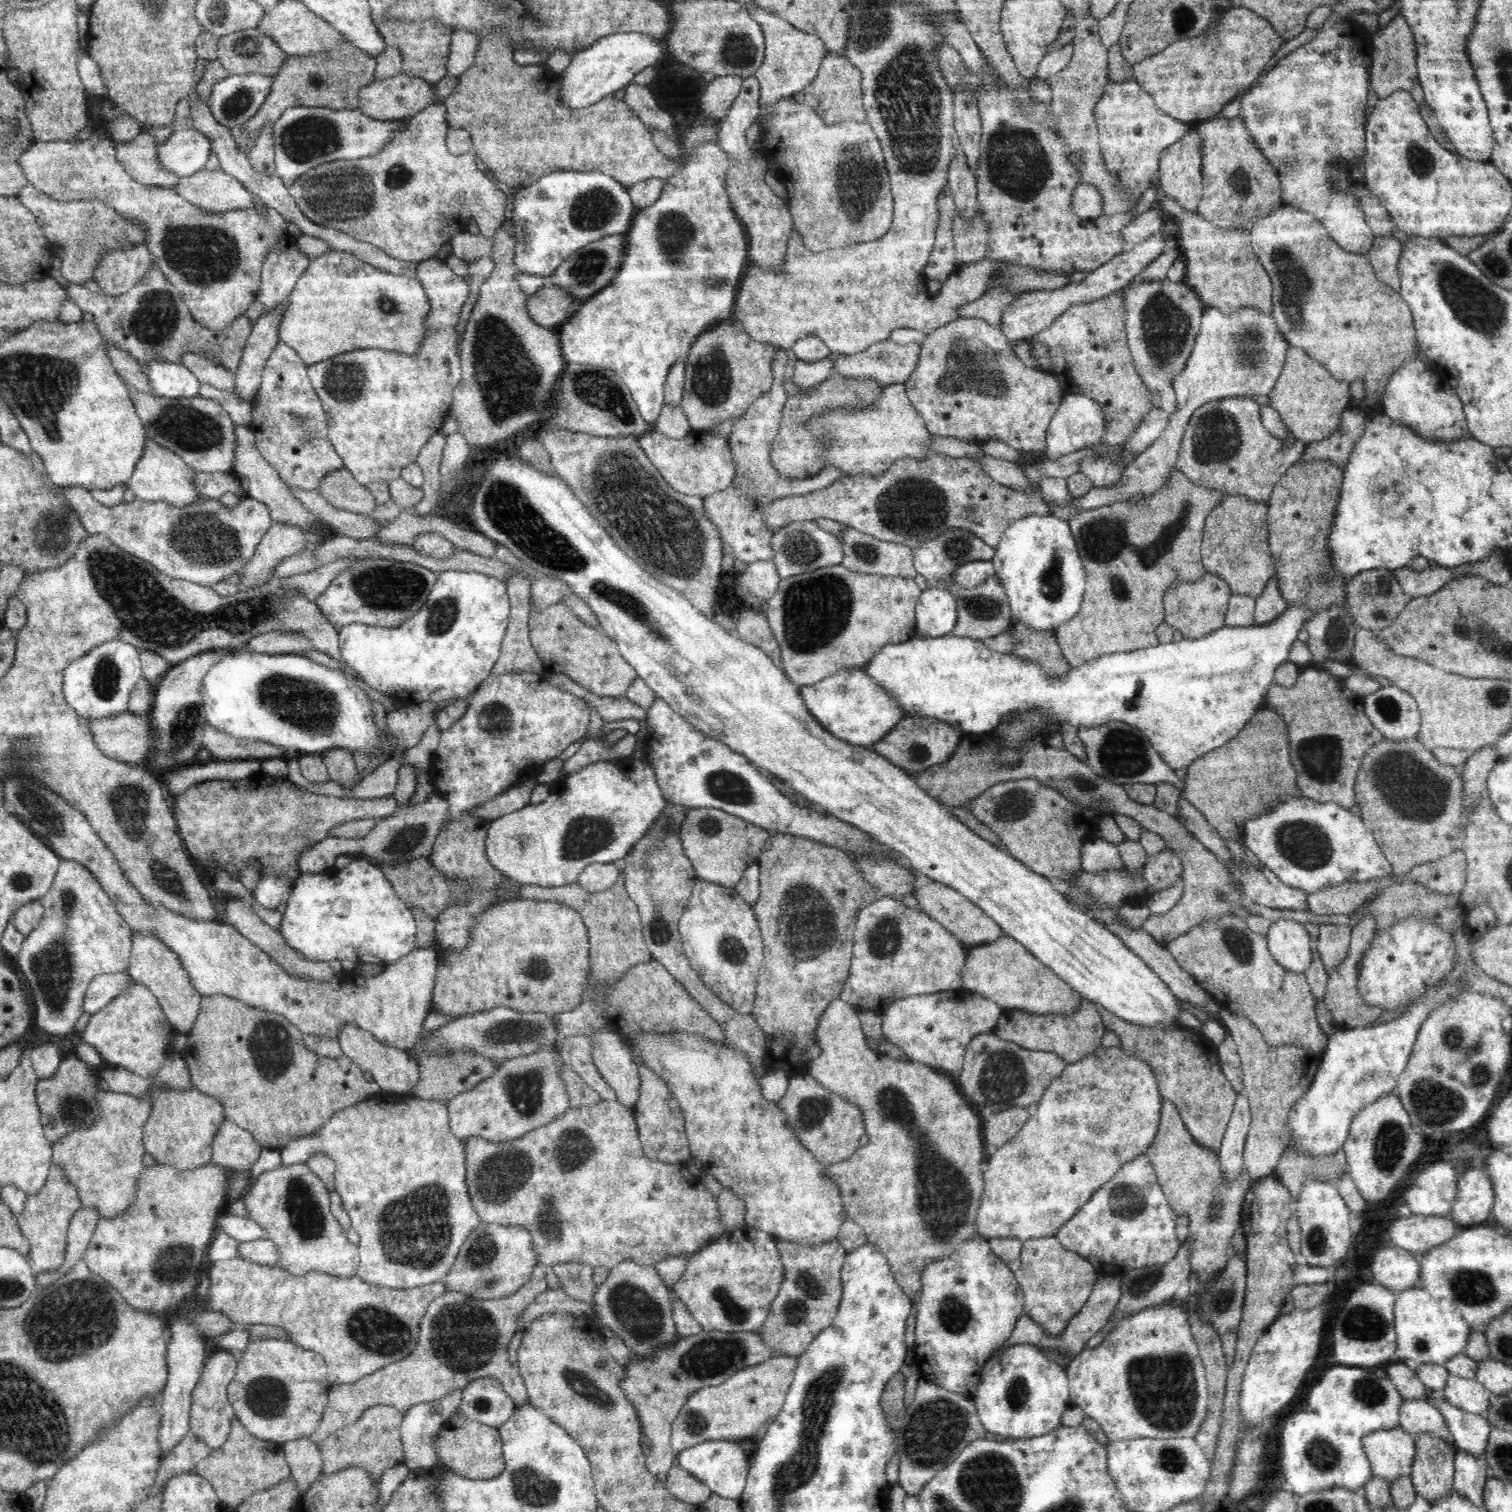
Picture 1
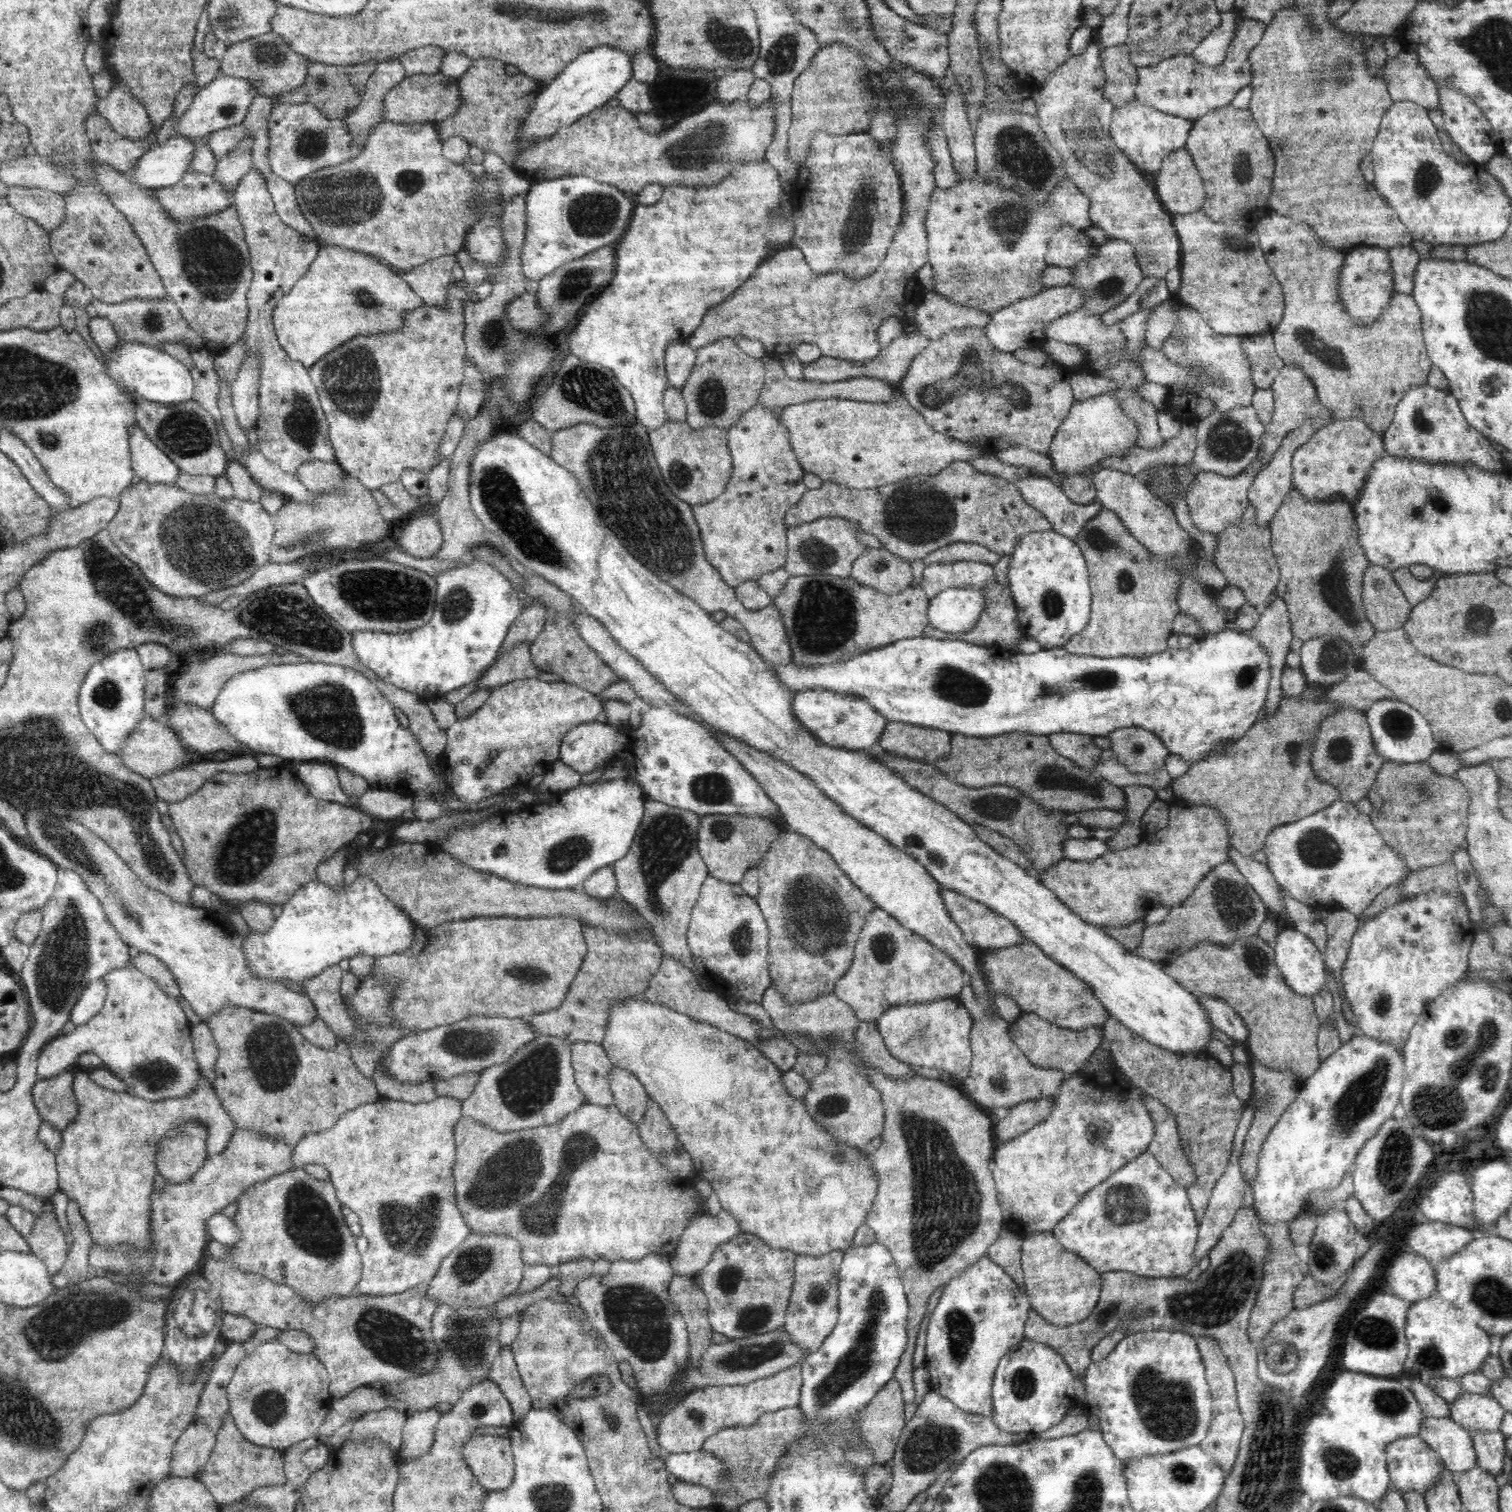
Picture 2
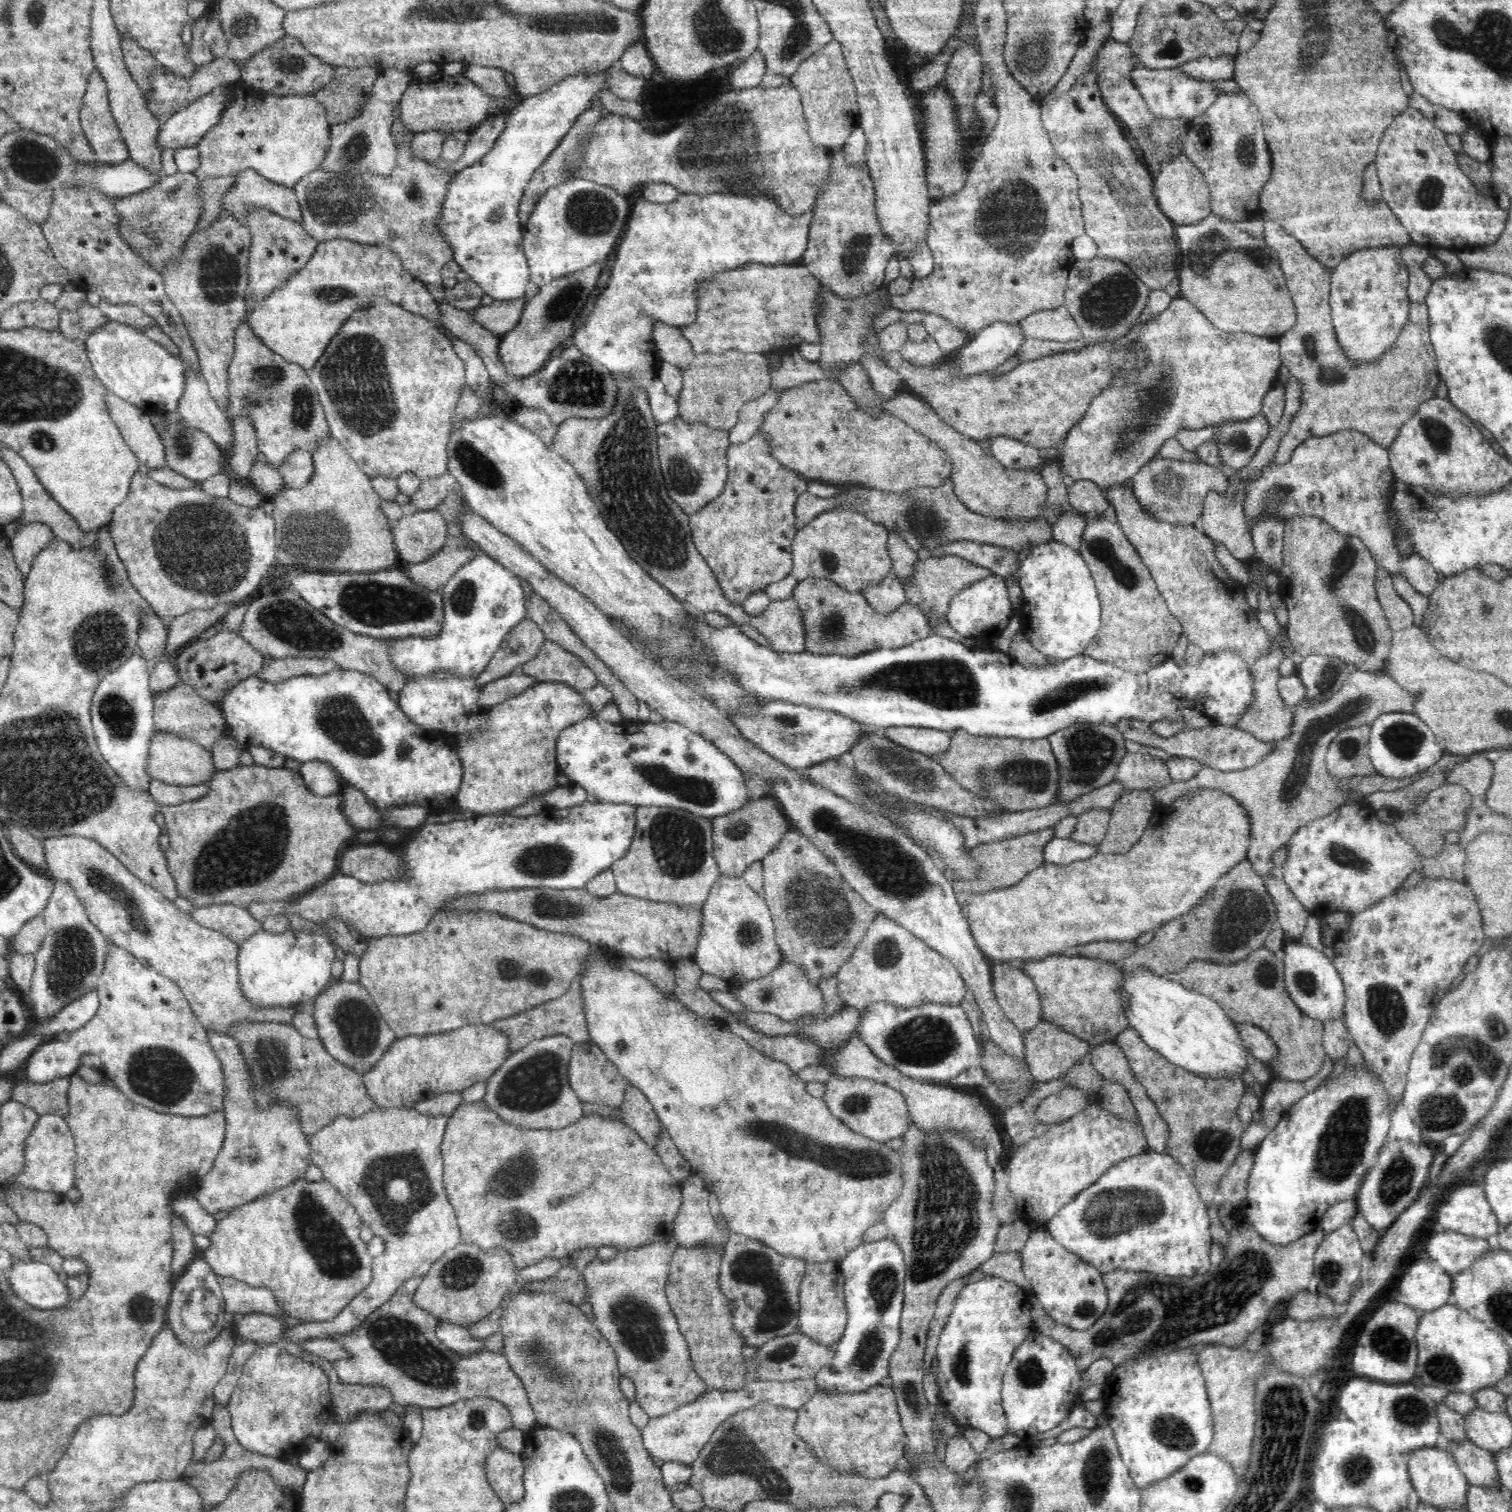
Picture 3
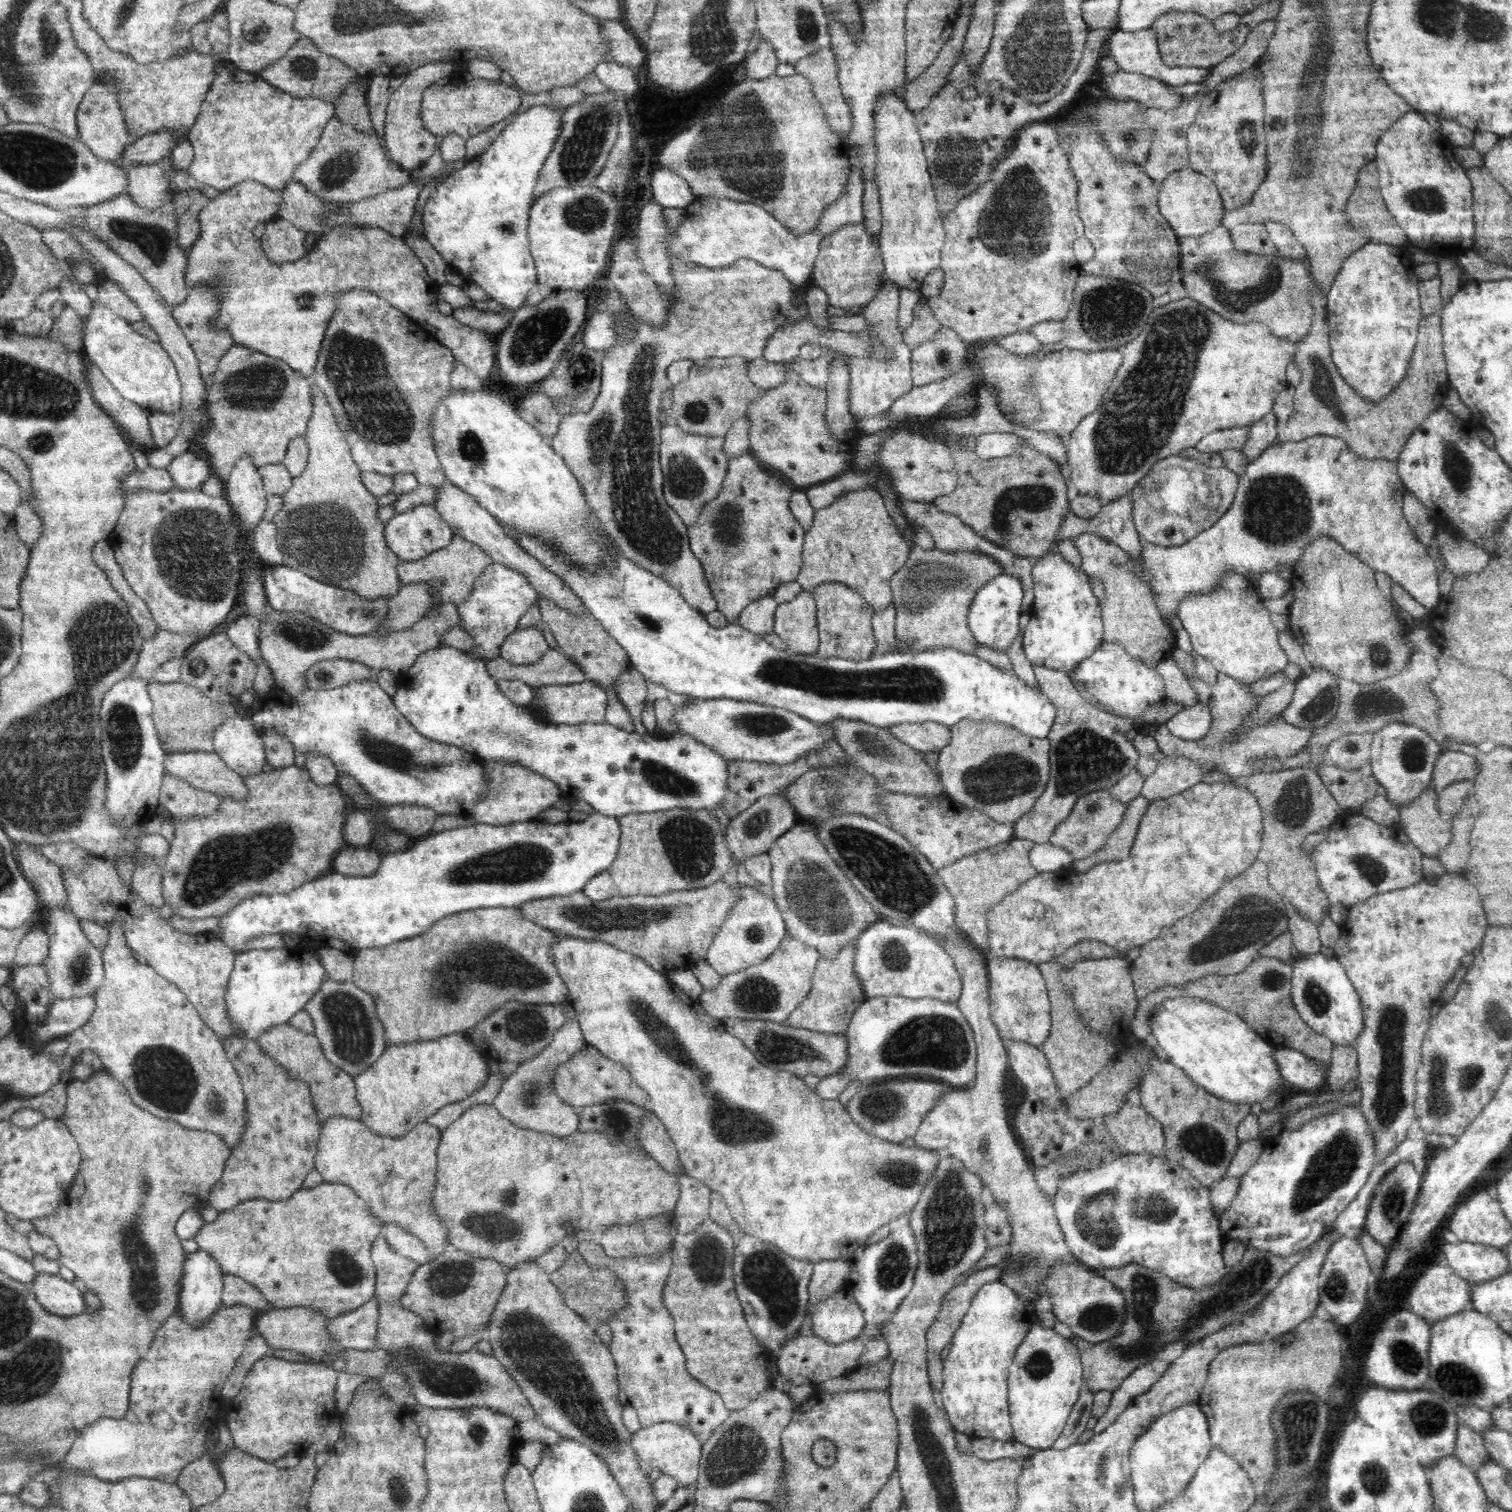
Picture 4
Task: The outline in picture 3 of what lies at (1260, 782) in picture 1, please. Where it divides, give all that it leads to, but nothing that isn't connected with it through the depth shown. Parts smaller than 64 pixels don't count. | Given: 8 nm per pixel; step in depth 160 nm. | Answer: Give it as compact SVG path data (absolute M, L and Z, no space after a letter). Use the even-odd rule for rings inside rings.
M1355 670L1341 689L1326 702L1302 700L1294 712L1294 724L1288 738L1272 743L1274 750L1256 766L1234 772L1212 770L1202 766L1194 778L1168 783L1153 791L1156 804L1169 805L1179 796L1201 788L1211 788L1232 795L1248 813L1250 819L1250 848L1246 859L1262 876L1282 877L1274 870L1272 856L1282 849L1296 830L1304 824L1332 814L1336 808L1350 802L1355 794L1343 792L1326 768L1326 754L1334 738L1346 728L1371 725L1386 712L1414 712L1416 695L1393 681L1386 673L1372 674Z

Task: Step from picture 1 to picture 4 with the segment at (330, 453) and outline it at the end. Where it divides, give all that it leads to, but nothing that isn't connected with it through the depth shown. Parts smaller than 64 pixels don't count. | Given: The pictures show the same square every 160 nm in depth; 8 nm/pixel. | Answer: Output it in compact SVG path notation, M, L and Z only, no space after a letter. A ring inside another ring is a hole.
M276 217L265 224L260 244L273 264L297 262L308 254L305 247L306 233L289 220ZM232 345L220 359L211 377L205 379L207 421L193 440L193 445L205 452L213 470L212 475L226 484L236 462L244 456L249 456L256 467L282 463L289 442L295 436L305 436L308 419L314 412L310 380L301 372L296 372L287 362L251 348Z

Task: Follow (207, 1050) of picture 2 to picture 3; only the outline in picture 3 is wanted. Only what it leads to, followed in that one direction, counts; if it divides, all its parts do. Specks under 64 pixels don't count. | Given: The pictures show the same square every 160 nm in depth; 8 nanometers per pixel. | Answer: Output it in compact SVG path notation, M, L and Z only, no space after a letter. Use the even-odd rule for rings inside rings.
M207 1030L208 1043L214 1049L216 1057L222 1063L222 1071L224 1071L224 1083L226 1083L227 1096L224 1102L224 1112L227 1121L226 1135L224 1144L214 1162L214 1167L208 1170L206 1176L198 1178L198 1183L193 1189L196 1201L204 1207L207 1213L211 1215L220 1212L220 1210L228 1210L242 1206L256 1200L256 1198L270 1196L276 1190L282 1190L286 1186L290 1186L292 1182L303 1178L304 1172L311 1166L311 1149L308 1136L304 1135L299 1120L299 1115L289 1104L276 1104L276 1106L268 1106L268 1108L259 1108L255 1102L255 1090L252 1087L252 1075L248 1071L248 1063L244 1059L244 1055L240 1053L240 1045L236 1038L230 1037L228 1034L220 1034L212 1030ZM172 1214L172 1245L174 1245L174 1254L172 1254L172 1274L182 1276L186 1266L196 1256L201 1253L194 1244L194 1234L186 1227L183 1218Z

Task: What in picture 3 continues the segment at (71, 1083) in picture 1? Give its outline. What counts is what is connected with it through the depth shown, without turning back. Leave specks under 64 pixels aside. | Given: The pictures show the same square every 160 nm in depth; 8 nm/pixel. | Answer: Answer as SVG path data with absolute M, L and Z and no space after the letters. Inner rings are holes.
M69 1077L56 1078L46 1084L24 1080L12 1090L11 1100L32 1108L40 1116L56 1115L65 1118L70 1114L69 1086Z

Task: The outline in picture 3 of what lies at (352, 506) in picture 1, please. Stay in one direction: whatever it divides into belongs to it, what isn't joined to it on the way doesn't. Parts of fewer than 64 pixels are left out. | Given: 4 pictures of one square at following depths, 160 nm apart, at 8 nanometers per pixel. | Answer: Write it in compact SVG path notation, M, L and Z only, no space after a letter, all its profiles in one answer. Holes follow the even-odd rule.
M298 449L289 454L278 469L286 486L299 489L312 478L313 466L313 452Z

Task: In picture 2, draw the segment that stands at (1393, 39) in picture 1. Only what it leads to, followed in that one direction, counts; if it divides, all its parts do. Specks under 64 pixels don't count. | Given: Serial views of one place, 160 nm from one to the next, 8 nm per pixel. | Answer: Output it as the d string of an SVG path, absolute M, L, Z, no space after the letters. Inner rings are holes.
M1402 47L1401 53L1392 59L1388 56L1381 68L1384 79L1388 81L1388 91L1393 102L1409 100L1428 110L1440 110L1438 88L1425 74L1417 54Z

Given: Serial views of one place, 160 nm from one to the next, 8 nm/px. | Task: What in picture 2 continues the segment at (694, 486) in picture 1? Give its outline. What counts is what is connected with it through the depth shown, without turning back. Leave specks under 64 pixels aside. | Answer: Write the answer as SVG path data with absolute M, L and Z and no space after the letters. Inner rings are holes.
M666 421L660 428L649 430L650 444L671 492L692 507L718 498L727 487L733 462L726 428L705 426L693 429L687 423Z

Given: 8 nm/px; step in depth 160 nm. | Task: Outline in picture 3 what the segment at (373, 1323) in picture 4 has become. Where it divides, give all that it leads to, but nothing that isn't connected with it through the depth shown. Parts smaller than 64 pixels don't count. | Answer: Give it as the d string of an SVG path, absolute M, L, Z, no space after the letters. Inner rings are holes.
M374 1108L360 1118L340 1116L328 1126L309 1136L311 1149L311 1163L318 1166L323 1172L323 1178L335 1186L348 1202L356 1209L360 1218L372 1228L376 1236L382 1236L386 1242L383 1255L372 1258L372 1282L332 1320L322 1322L308 1322L296 1325L284 1332L275 1344L292 1356L302 1358L306 1362L320 1366L328 1376L328 1389L331 1392L331 1405L334 1414L341 1418L343 1423L358 1418L359 1412L364 1409L378 1413L386 1410L393 1402L393 1396L386 1387L369 1384L340 1383L334 1370L333 1363L327 1358L316 1356L302 1347L306 1340L312 1338L330 1338L336 1334L350 1334L360 1328L366 1318L378 1310L382 1304L396 1292L396 1289L409 1278L422 1278L431 1269L444 1253L461 1243L461 1233L455 1210L450 1206L443 1181L444 1160L441 1144L445 1136L450 1117L426 1117L415 1109L387 1109Z

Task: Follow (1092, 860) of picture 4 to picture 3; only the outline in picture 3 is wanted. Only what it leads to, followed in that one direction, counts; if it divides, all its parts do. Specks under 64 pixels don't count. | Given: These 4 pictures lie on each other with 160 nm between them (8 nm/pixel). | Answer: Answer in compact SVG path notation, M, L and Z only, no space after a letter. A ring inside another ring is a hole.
M1152 790L1127 791L1113 806L1104 840L1097 852L1102 854L1126 854L1145 833L1147 823L1155 809Z

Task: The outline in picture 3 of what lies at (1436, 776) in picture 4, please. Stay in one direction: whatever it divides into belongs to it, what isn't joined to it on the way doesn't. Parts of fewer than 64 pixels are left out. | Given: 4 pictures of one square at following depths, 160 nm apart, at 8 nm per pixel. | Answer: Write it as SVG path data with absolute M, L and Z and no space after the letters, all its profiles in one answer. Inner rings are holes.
M1473 754L1464 762L1458 762L1447 771L1446 784L1459 784L1468 789L1471 797L1485 800L1485 794L1491 785L1493 764L1483 754Z

